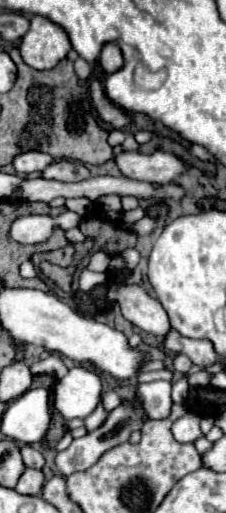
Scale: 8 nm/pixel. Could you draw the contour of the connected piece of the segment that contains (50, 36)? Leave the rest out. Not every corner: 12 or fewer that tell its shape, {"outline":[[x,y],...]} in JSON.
{"outline":[[30,17],[20,55],[34,69],[52,69],[70,51],[62,27]]}

